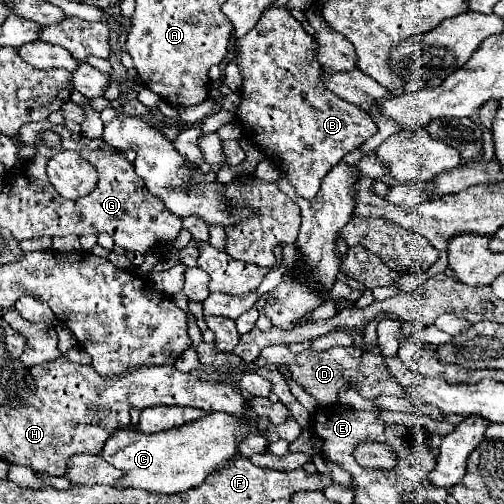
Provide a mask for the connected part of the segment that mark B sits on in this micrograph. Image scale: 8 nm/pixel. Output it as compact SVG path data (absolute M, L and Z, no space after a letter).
M266 10L266 14L262 14L262 18L258 20L258 26L254 26L254 30L238 38L236 46L240 50L238 68L244 80L242 102L236 110L236 118L242 124L244 132L252 134L254 144L276 164L282 176L296 188L296 194L310 200L318 194L320 182L330 172L330 168L338 164L344 158L344 154L364 144L364 140L376 132L376 124L364 110L338 98L324 86L324 68L316 60L318 42L314 42L314 36L310 36L302 28L302 24L290 14L290 10Z

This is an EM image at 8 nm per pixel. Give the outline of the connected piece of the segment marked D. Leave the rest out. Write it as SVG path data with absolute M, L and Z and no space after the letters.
M284 344L280 346L268 346L260 352L260 356L254 360L256 366L268 366L268 364L286 364L290 372L294 374L294 380L304 386L308 394L318 398L322 404L334 404L338 402L338 392L344 388L358 388L358 394L362 398L376 398L382 394L392 394L398 398L404 398L402 386L396 382L396 378L388 372L388 366L380 354L364 352L356 346L348 348L330 348L326 352L312 354L310 350L298 354L292 354Z

